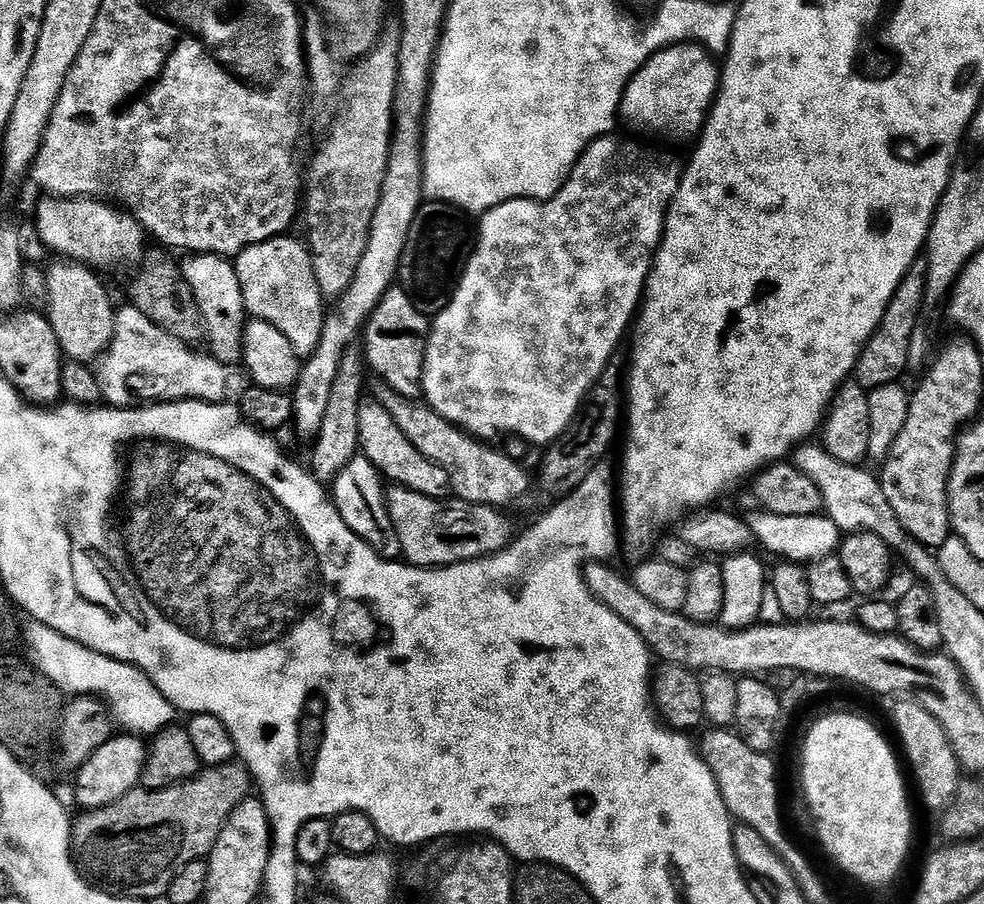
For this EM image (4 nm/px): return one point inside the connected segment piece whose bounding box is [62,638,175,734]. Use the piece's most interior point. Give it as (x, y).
(141, 707)

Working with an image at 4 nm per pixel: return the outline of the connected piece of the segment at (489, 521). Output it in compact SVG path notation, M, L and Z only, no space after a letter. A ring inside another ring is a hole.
M394 484L394 487L391 485L387 493L389 509L397 526L400 526L400 544L405 554L403 557L417 567L448 567L462 561L487 557L510 544L516 532L511 520L504 513L498 512L495 509L497 507L490 502L468 502L458 498L443 501L442 498L427 496L401 484Z

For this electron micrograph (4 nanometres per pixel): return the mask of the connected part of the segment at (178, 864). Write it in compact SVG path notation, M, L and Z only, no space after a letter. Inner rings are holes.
M229 762L225 764L217 764L215 766L205 767L199 774L193 775L191 778L179 779L175 782L165 783L163 786L152 786L156 788L144 788L145 786L137 786L131 788L122 798L111 800L110 803L103 806L93 807L93 812L88 812L85 816L76 816L74 820L74 827L72 830L72 846L75 855L78 857L79 863L82 865L85 873L97 876L97 881L106 882L102 880L109 880L112 884L161 884L167 885L175 878L182 870L182 866L186 866L190 861L197 858L204 858L212 851L212 847L216 845L216 840L220 837L220 832L224 828L224 823L228 821L228 816L240 805L243 800L249 799L250 793L248 792L254 785L254 776L251 771L243 763Z

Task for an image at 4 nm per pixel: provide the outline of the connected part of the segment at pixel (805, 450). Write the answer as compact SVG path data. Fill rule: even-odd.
M805 442L799 445L792 456L792 463L797 469L811 478L819 488L826 514L839 529L846 534L884 530L887 524L899 521L889 502L887 489L866 470L847 461L838 460L823 445Z

